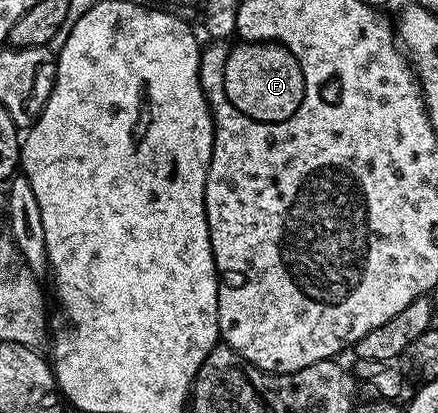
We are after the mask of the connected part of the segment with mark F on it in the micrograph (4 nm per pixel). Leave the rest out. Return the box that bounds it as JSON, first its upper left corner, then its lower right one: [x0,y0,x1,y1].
[225,41,305,121]

